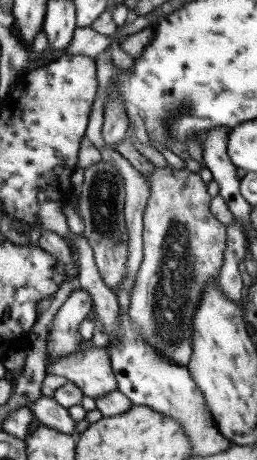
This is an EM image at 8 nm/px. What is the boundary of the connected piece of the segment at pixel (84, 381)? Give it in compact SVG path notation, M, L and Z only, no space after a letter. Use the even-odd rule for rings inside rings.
M94 347L59 358L48 356L47 362L47 374L64 376L95 401L117 390L117 376L111 368L107 347Z

